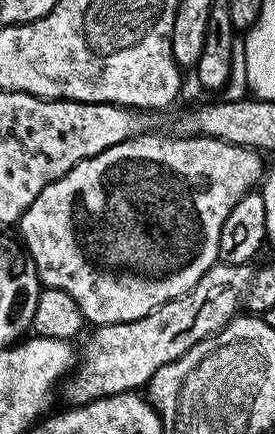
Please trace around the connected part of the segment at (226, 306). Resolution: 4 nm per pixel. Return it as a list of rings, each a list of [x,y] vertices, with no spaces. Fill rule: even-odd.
[[[217,262],[202,274],[202,278],[198,278],[189,292],[155,308],[150,314],[134,322],[99,325],[84,352],[82,348],[78,367],[63,385],[64,396],[69,400],[67,403],[79,406],[100,400],[103,396],[143,389],[152,375],[162,370],[162,366],[182,358],[186,350],[198,346],[198,342],[222,331],[235,320],[253,279],[254,272],[248,264]]]

